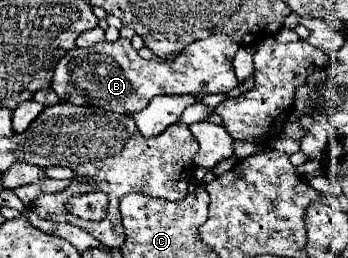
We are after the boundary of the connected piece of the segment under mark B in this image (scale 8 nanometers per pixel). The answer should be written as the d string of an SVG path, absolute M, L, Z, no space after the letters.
M207 36L189 44L173 62L145 60L137 54L131 40L117 38L115 42L97 42L91 48L69 50L55 66L51 90L61 102L75 106L97 106L101 110L133 114L143 110L153 96L201 96L201 94L227 94L239 86L233 74L233 56L239 44L227 36Z

